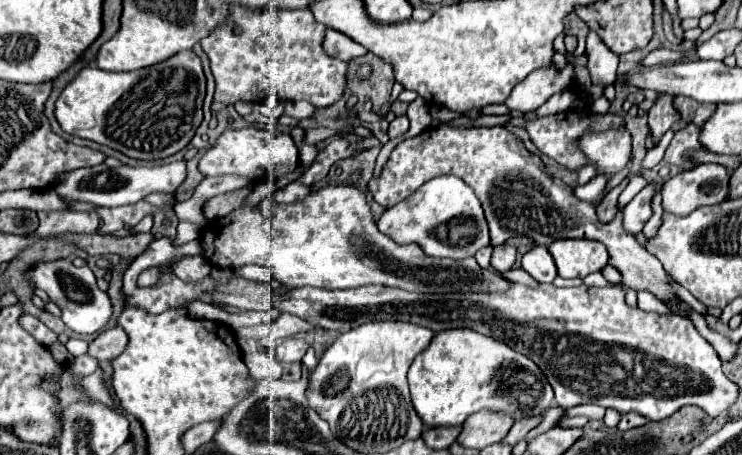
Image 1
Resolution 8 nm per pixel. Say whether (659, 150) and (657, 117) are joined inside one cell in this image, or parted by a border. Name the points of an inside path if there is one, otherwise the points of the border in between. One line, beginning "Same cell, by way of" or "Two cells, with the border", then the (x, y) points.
Two cells, with the border (651, 145), (658, 145), (662, 136), (668, 130), (671, 129)

